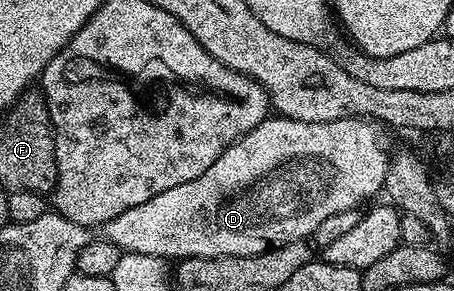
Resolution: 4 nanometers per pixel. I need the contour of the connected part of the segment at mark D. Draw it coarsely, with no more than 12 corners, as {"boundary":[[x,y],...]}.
{"boundary":[[268,117],[104,223],[168,261],[260,255],[383,191],[362,119]]}

